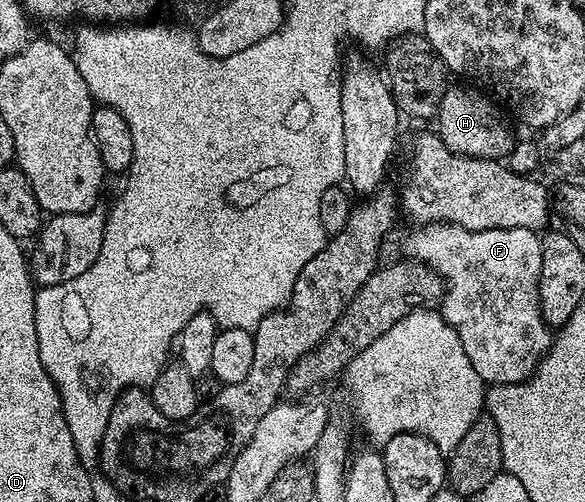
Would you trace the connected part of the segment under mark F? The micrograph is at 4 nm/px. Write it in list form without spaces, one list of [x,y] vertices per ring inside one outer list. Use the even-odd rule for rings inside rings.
[[[430,223],[419,226],[416,232],[408,239],[407,254],[413,260],[424,263],[434,273],[438,273],[443,279],[445,292],[443,299],[438,304],[438,310],[448,324],[458,333],[458,341],[462,341],[462,349],[466,349],[466,357],[470,357],[470,365],[474,365],[474,373],[478,373],[485,384],[503,385],[505,383],[522,383],[529,379],[536,371],[536,366],[548,352],[544,343],[540,343],[540,327],[544,322],[540,312],[540,274],[542,273],[542,253],[544,252],[543,242],[538,238],[537,232],[530,229],[482,229],[471,231],[457,223]],[[532,351],[532,363],[524,363],[524,355]]]

